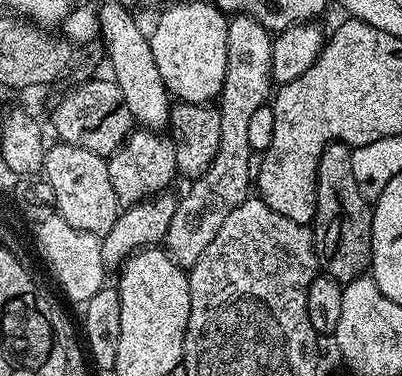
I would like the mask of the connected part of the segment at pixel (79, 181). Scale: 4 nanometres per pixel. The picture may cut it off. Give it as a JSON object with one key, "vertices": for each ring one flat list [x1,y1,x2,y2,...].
{"vertices":[[59,141,53,144,53,147,51,144,44,152,42,175,48,180,50,189,54,189,56,214,74,225,74,229,86,229,86,233,101,237,110,233,122,205,114,193,114,185,110,185,107,158,98,153,90,153,90,149,82,149,78,145]]}

